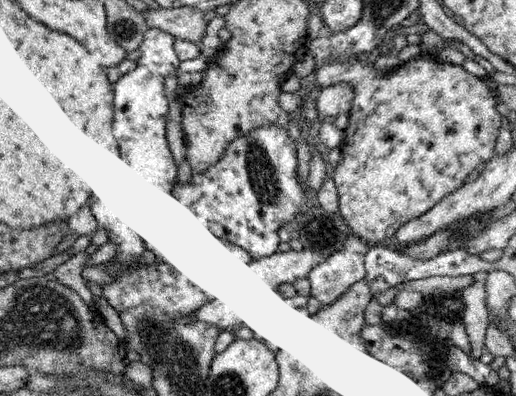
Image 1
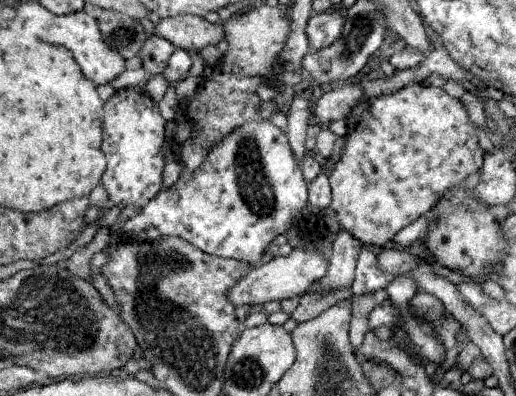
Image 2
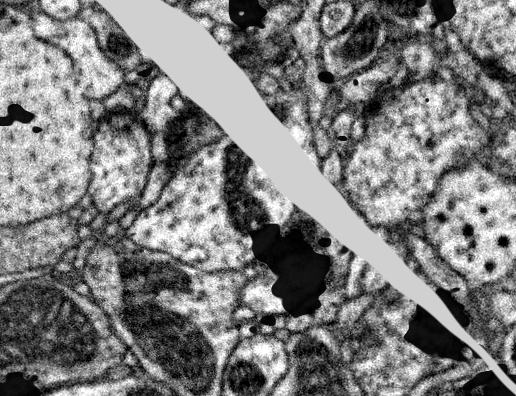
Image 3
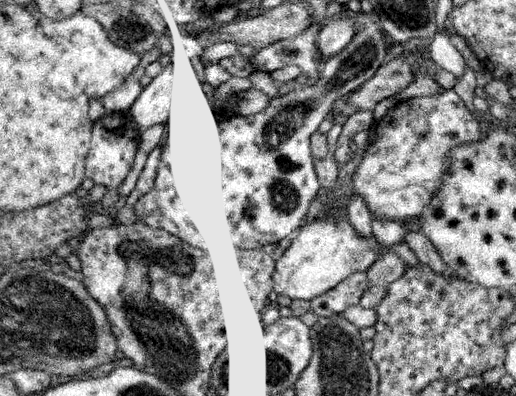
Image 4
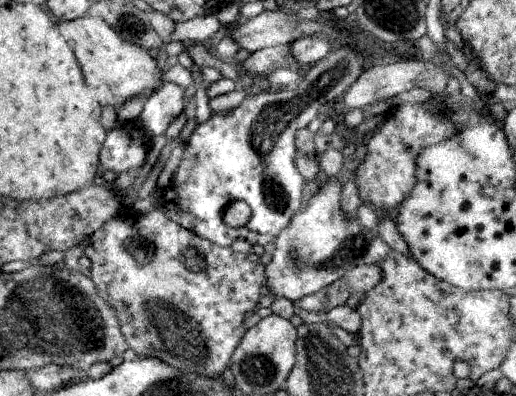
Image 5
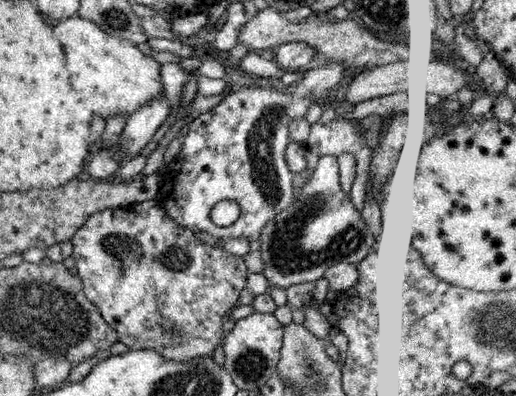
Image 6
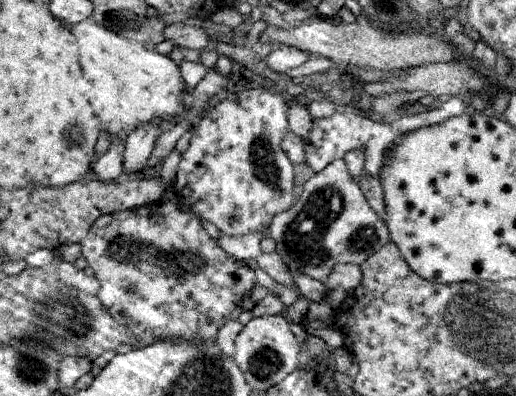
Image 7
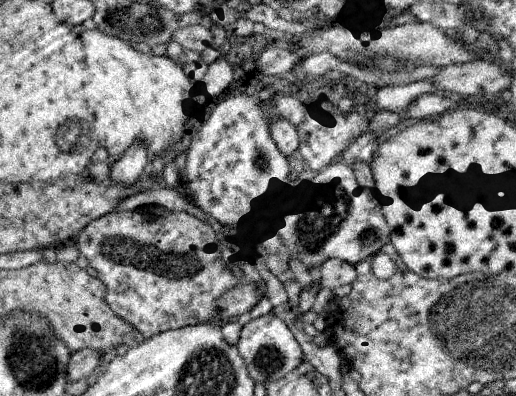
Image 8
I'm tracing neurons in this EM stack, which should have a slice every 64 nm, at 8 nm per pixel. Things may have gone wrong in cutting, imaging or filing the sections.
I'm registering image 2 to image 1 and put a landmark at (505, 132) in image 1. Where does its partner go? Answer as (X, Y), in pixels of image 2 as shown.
(489, 149)

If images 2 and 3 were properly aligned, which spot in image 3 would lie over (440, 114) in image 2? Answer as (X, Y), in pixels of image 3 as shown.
(448, 105)

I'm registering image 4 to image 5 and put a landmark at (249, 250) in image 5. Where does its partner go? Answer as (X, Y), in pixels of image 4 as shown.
(259, 248)

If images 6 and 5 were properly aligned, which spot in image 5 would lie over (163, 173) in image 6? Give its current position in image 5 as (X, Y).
(170, 174)

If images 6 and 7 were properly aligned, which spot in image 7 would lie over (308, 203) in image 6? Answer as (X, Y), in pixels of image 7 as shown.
(315, 204)

